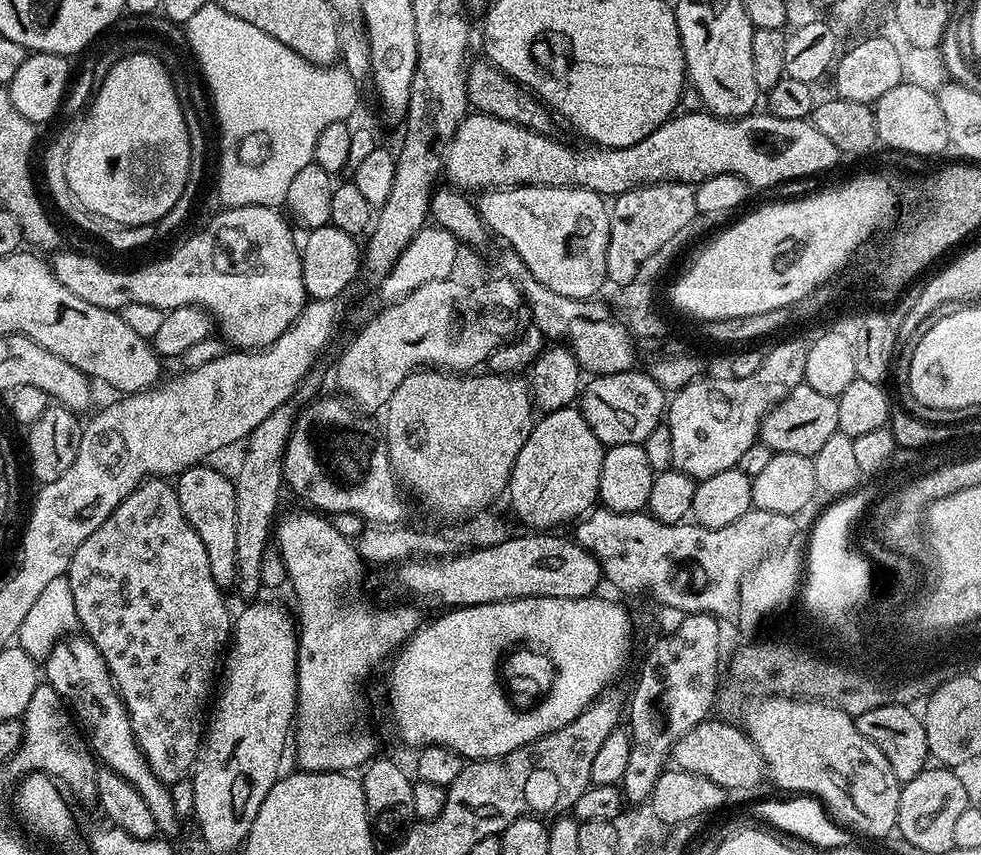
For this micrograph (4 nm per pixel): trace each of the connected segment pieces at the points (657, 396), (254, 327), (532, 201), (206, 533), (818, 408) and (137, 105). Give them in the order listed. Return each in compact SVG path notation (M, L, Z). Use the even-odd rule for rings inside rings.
M629 370L620 373L593 375L583 385L578 407L590 430L601 444L643 444L644 439L666 416L666 392L647 371ZM665 397L665 400L664 400Z
M238 206L237 208L225 207L220 211L224 212L218 213L201 232L194 233L185 244L178 245L169 256L164 256L161 260L154 261L153 264L144 264L141 268L134 269L133 272L119 272L116 268L107 268L102 261L95 260L92 256L83 256L80 252L64 252L65 250L60 250L51 257L52 273L56 275L58 282L62 282L62 286L66 286L66 290L71 290L73 294L78 294L78 298L82 298L82 302L90 302L90 306L102 306L103 308L111 308L113 310L122 309L127 304L145 304L146 306L154 306L161 310L195 306L195 308L203 308L212 317L218 332L221 332L232 343L230 345L233 349L255 350L257 348L269 348L274 341L286 334L288 328L300 317L305 304L310 299L304 285L304 279L302 278L302 258L300 257L302 248L298 243L298 236L296 240L295 234L292 233L294 228L290 223L289 217L283 212L284 217L280 213L281 209L279 207Z
M517 186L494 188L479 193L478 209L487 231L501 236L503 243L518 252L529 272L543 286L571 300L592 300L603 284L606 284L606 254L610 246L610 222L612 214L605 197L585 188L541 188Z
M206 467L186 469L175 477L174 487L186 522L194 526L198 538L202 538L202 546L206 546L206 558L210 558L210 574L214 574L214 582L221 590L228 590L235 585L238 562L236 485L222 473Z
M802 383L768 413L760 426L759 439L766 446L770 446L773 452L789 452L815 457L836 431L838 431L836 397L818 394L818 390Z
M130 53L121 55L120 60L116 62L104 79L99 81L98 86L100 89L97 90L96 97L92 100L92 109L85 114L80 129L77 127L72 134L70 150L66 158L66 178L70 190L78 198L78 202L82 202L82 206L86 206L86 210L90 210L94 214L102 214L102 218L110 218L110 222L138 226L139 228L155 226L163 216L170 214L170 210L174 210L174 202L178 202L178 198L182 198L182 190L186 188L191 168L190 134L187 133L182 106L179 104L178 94L175 92L176 84L173 80L173 73L160 61L157 55Z

